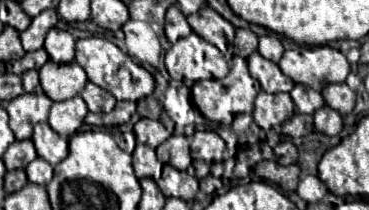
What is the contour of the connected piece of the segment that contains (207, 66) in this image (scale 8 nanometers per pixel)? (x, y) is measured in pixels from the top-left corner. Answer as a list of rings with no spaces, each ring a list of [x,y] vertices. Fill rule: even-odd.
[[[195,33],[179,39],[165,53],[165,67],[171,79],[179,81],[221,79],[229,73],[229,65],[221,51]]]

